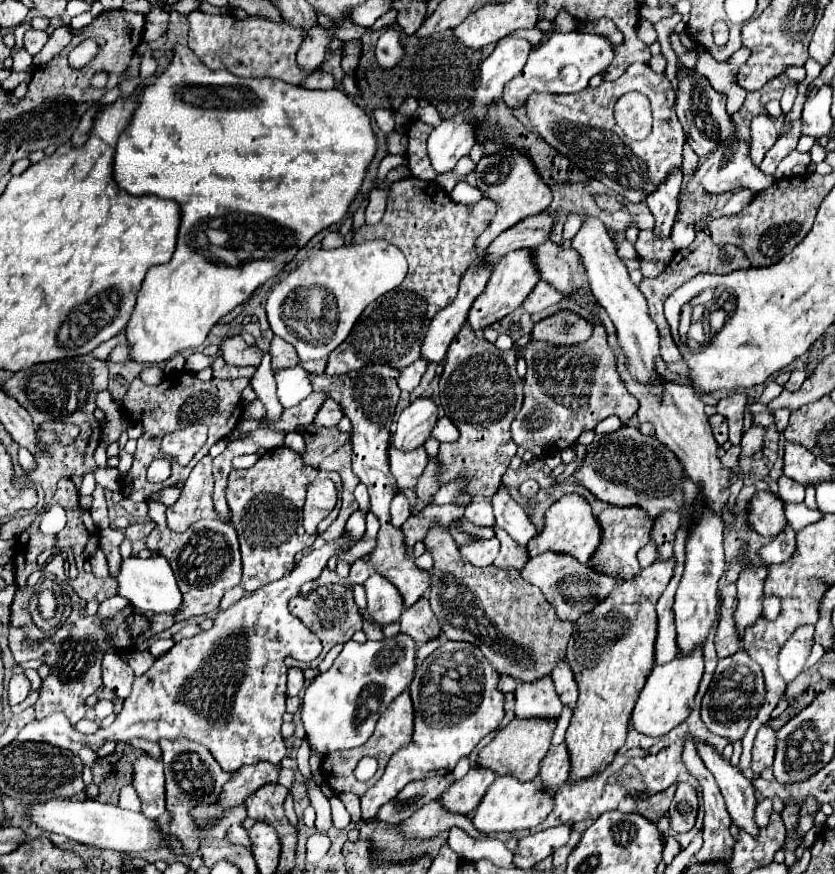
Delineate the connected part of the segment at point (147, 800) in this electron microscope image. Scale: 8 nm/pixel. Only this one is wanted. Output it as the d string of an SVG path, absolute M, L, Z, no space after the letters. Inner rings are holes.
M151 757L137 759L133 787L143 803L145 817L157 819L161 813L165 813L165 775L161 761Z

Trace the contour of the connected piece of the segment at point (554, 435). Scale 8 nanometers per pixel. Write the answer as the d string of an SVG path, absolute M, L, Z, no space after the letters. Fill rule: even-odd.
M601 323L595 325L591 339L583 345L555 347L543 341L529 341L523 357L527 361L527 375L523 379L527 381L527 397L511 423L511 437L537 459L575 445L585 429L595 429L609 415L619 415L625 423L639 409L639 399L627 393L619 377L617 357L607 345L607 331Z

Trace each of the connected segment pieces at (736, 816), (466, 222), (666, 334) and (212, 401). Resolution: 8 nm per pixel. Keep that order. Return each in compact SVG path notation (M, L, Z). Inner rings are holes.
M697 739L695 747L705 767L713 773L721 789L721 795L725 797L731 819L737 823L737 827L747 829L747 833L755 833L757 825L753 821L753 809L757 799L755 799L753 783L747 777L743 777L743 773L737 767L725 761L713 745L707 745L705 741Z
M409 177L393 183L383 219L377 225L363 225L353 241L391 241L407 257L409 273L397 289L385 293L363 311L363 317L359 317L347 341L343 341L343 345L339 345L339 349L327 359L325 373L343 375L375 363L391 365L401 371L417 361L433 315L453 303L463 269L467 269L471 257L477 253L475 241L495 213L495 201L483 197L473 205L461 205L451 201L447 191L433 181Z
M697 233L697 237L695 237L695 241L689 245L689 247L685 247L685 249L679 249L677 253L675 253L675 257L671 259L671 263L667 265L667 269L659 275L659 277L655 277L655 279L643 279L641 281L641 285L639 285L639 289L643 291L643 295L645 295L645 299L647 299L647 303L649 303L649 313L651 313L651 317L653 317L653 321L657 323L657 327L659 327L659 333L661 333L661 345L663 345L663 361L665 363L671 363L671 361L681 361L683 359L683 355L681 355L681 351L677 349L677 345L675 345L675 341L671 339L671 331L669 331L669 325L667 325L667 321L665 321L665 315L663 315L663 303L665 303L665 299L681 285L681 283L685 283L687 279L691 279L691 277L695 277L697 273L731 273L731 271L749 268L751 267L750 261L745 256L742 249L726 244L725 247L721 247L721 245L717 245L717 243L713 243L713 239L711 239L711 235L705 235L705 233ZM732 248L732 264L731 263L721 263L719 261L719 251L723 251L723 249Z
M181 371L175 375L167 375L159 385L145 385L139 377L135 377L135 381L131 381L129 391L125 393L123 399L123 411L130 416L132 422L138 422L143 427L143 435L137 439L137 453L133 459L133 467L125 479L125 487L123 487L123 495L133 499L133 501L145 501L151 493L161 491L165 485L175 485L179 481L185 481L189 471L193 469L193 465L197 463L195 459L187 465L187 467L173 467L173 477L169 477L165 483L151 483L147 481L147 467L151 465L151 461L155 459L163 459L163 453L159 449L161 437L169 431L187 427L191 423L195 423L197 419L201 419L201 423L209 425L209 439L205 443L205 447L201 449L201 457L205 457L209 453L209 447L213 443L217 443L219 439L225 439L233 433L233 429L239 425L241 415L243 415L243 407L241 407L241 391L249 385L249 379L233 379L233 381L223 381L223 379L211 379L211 381L201 381L197 379L195 373L189 371Z

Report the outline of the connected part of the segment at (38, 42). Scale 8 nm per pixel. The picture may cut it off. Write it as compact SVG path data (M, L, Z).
M29 29L25 33L25 49L31 53L31 55L37 55L43 45L47 43L47 31L39 31L39 29Z

